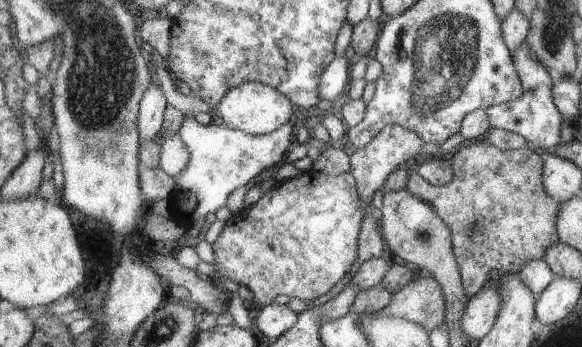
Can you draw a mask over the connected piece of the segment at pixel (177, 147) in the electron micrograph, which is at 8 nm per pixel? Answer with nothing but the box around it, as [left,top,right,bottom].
[160,132,192,179]

